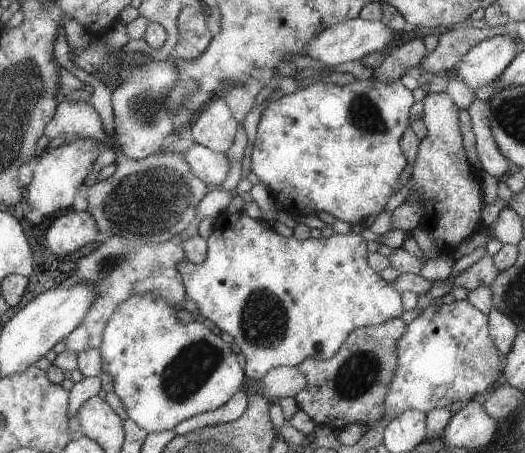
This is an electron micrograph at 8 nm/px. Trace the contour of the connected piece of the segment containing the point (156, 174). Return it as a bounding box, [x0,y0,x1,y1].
[89,151,213,243]

